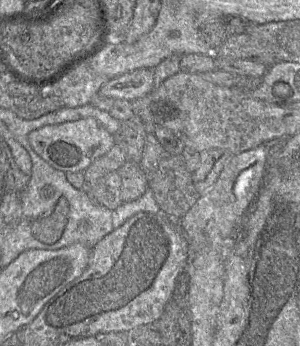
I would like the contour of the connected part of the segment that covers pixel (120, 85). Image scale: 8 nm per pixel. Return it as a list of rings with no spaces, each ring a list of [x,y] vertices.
[[[136,69],[109,79],[101,86],[98,93],[113,99],[125,99],[132,102],[150,93],[153,88],[153,69]]]

